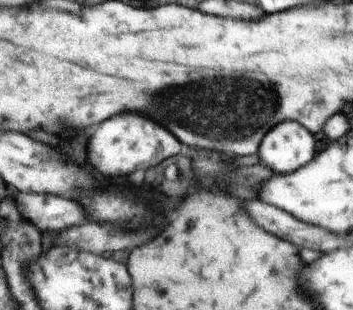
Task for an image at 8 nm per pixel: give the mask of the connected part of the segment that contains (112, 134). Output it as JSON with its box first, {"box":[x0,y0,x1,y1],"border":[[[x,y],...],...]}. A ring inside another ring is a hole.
{"box":[87,113,180,177],"border":[[[125,113],[125,115],[113,115],[113,119],[105,119],[101,127],[97,127],[87,141],[87,163],[99,173],[101,177],[115,177],[117,175],[129,175],[131,171],[143,171],[148,167],[156,166],[164,159],[179,154],[180,140],[168,129],[161,127],[159,123],[151,119],[143,119],[139,113]]]}

